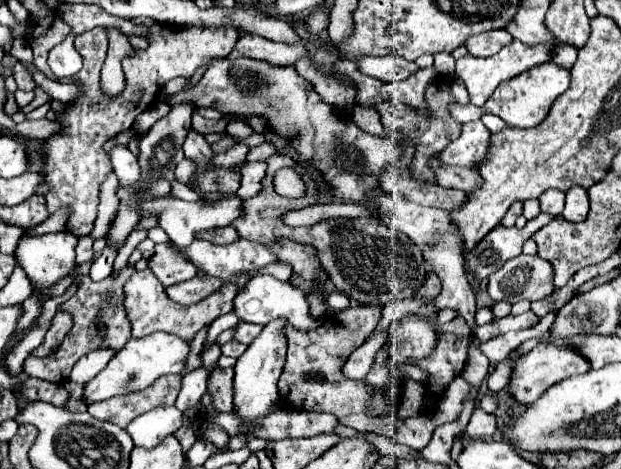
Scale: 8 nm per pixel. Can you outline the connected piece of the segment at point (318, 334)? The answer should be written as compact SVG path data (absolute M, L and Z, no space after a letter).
M349 307L345 311L341 311L339 315L327 319L327 323L321 329L309 331L309 333L301 333L287 325L283 329L287 336L288 349L284 371L279 378L279 396L285 403L291 403L291 409L303 409L303 411L325 411L325 413L333 413L339 419L353 415L353 413L371 413L371 405L369 399L373 395L373 391L369 389L369 385L365 381L353 381L353 379L345 379L341 367L347 361L347 357L361 347L361 343L371 335L371 331L377 327L381 319L381 307Z

